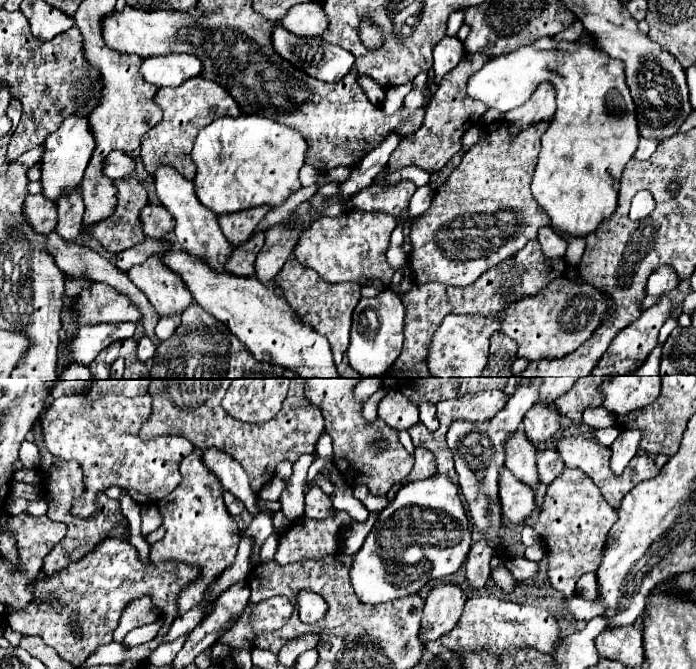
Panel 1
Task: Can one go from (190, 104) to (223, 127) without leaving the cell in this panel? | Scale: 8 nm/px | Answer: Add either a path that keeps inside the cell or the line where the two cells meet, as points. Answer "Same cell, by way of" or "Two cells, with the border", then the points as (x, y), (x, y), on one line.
Two cells, with the border (191, 153), (194, 140), (196, 140), (196, 136), (198, 136), (202, 128), (211, 124), (214, 120), (218, 120), (218, 118), (238, 117), (241, 113)

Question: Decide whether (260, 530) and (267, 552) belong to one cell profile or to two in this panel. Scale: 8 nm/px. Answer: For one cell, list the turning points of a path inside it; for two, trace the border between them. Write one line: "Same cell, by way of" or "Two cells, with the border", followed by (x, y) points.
Two cells, with the border (259, 559), (259, 553), (262, 544), (266, 541), (266, 538), (269, 538), (275, 531)

